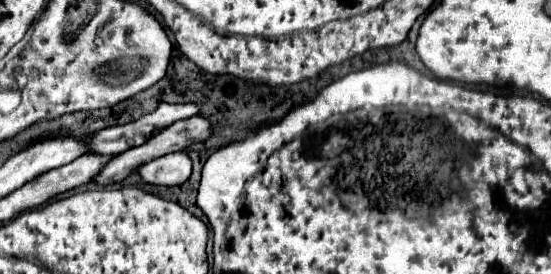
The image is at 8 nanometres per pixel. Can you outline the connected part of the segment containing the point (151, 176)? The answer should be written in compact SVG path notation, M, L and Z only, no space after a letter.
M172 153L154 159L138 169L142 181L152 185L182 185L192 173L192 161L186 153Z

